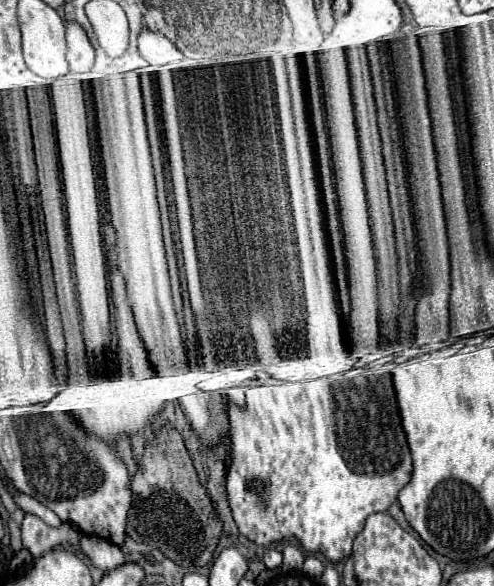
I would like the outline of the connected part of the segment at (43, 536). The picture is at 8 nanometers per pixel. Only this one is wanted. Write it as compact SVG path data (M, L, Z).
M27 513L21 523L21 537L23 537L23 549L27 549L31 557L37 559L57 545L69 545L69 543L77 545L81 539L81 531L77 529L77 525L69 523L63 523L59 529L53 529L39 517Z

